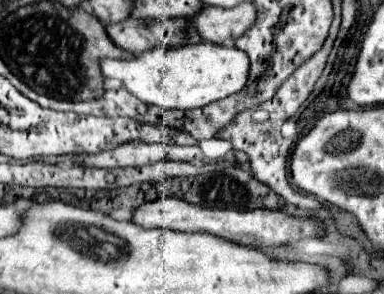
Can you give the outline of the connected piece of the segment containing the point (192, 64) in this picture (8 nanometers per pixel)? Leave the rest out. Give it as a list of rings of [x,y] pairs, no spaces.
[[[203,41],[175,49],[149,49],[127,61],[103,59],[101,69],[105,77],[123,81],[123,87],[143,103],[161,109],[197,109],[241,91],[249,79],[249,57],[237,47]]]

